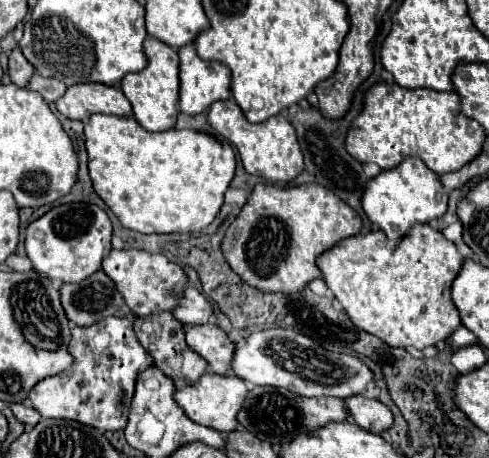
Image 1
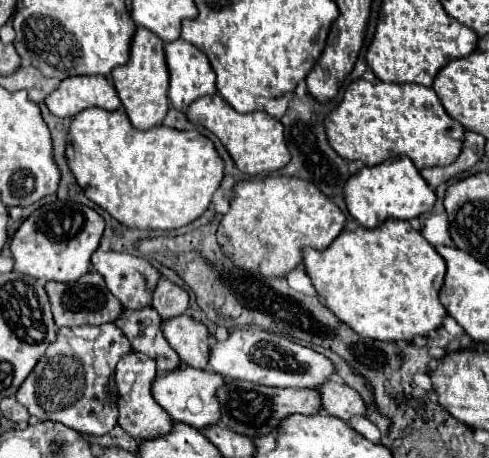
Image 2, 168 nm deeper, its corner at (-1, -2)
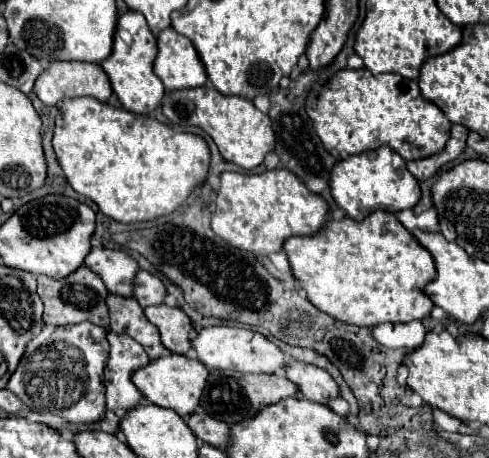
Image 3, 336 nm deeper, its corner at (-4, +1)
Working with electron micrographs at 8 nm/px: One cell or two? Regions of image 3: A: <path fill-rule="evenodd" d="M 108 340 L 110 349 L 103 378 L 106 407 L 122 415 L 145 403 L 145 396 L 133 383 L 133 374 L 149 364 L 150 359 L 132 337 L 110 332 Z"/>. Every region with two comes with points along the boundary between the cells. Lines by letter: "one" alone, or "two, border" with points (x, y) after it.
A: one

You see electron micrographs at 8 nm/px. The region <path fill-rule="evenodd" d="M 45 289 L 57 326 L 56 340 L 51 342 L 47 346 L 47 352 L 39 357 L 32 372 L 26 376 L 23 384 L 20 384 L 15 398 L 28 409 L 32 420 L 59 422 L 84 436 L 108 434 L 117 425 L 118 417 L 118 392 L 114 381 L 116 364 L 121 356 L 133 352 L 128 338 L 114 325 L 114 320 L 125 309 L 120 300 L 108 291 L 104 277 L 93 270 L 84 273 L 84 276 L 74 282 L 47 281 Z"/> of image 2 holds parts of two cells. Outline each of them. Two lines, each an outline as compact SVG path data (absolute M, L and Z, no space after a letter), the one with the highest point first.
M93 270L84 273L84 276L80 276L74 282L47 281L45 289L49 296L49 304L51 304L51 312L57 329L114 323L114 320L125 310L120 300L108 291L104 277Z
M114 323L57 329L55 342L51 342L47 346L47 352L39 357L32 372L20 384L15 398L28 409L32 420L59 422L84 436L108 434L117 425L118 417L114 372L120 357L128 355L128 352L133 352L131 344Z

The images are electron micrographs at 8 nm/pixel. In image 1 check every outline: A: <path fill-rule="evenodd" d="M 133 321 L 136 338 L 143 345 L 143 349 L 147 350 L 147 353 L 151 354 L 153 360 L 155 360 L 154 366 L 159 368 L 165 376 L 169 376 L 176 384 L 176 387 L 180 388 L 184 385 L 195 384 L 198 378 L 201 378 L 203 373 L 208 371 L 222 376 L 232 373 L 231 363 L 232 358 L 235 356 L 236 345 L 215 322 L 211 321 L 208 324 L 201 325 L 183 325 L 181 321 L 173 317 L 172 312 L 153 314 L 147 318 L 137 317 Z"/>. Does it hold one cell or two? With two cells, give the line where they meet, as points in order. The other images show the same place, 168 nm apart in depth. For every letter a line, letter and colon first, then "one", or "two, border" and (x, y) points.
A: two, border (185, 325), (186, 343), (207, 362), (208, 370)

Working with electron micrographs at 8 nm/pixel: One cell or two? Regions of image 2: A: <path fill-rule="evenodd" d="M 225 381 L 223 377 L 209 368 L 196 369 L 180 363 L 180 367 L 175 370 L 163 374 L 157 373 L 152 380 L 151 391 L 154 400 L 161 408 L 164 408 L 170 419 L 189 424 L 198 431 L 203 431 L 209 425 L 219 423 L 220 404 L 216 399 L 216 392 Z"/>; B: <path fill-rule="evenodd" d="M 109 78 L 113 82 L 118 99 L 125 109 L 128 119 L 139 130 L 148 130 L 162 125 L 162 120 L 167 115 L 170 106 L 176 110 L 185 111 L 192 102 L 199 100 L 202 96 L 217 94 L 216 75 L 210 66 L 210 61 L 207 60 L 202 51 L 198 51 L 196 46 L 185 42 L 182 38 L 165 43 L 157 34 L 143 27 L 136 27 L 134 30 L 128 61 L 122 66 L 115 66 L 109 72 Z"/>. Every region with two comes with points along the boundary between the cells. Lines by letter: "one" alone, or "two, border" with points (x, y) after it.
A: one
B: two, border (165, 43), (163, 45), (163, 52), (167, 67), (167, 97), (170, 105)

